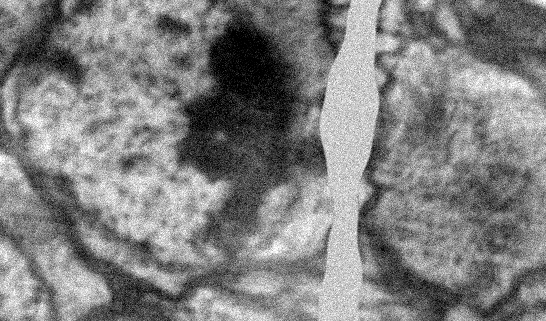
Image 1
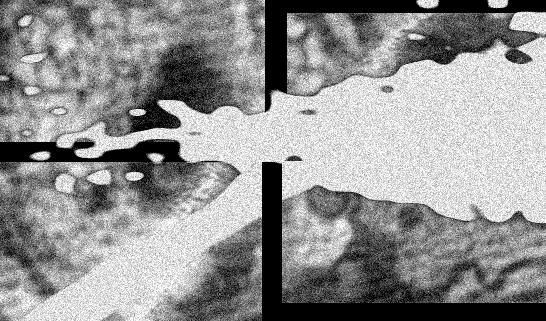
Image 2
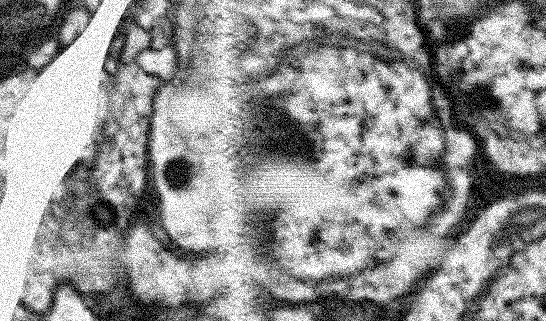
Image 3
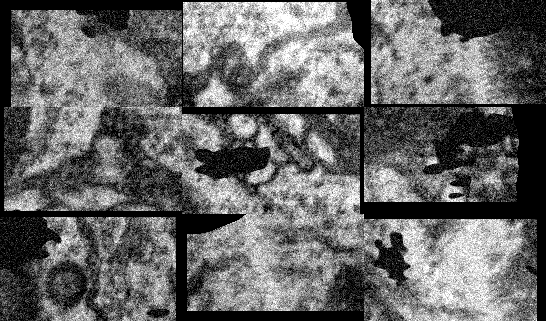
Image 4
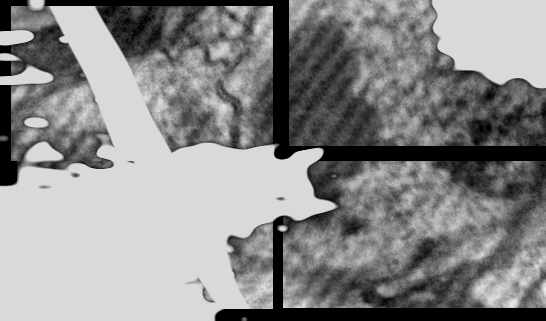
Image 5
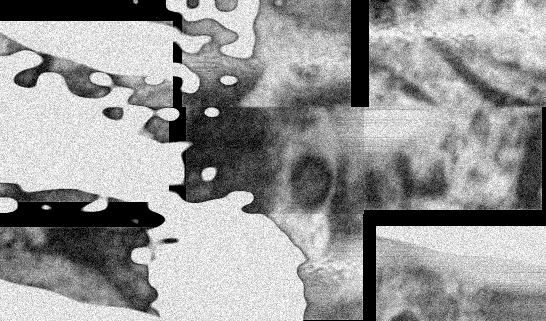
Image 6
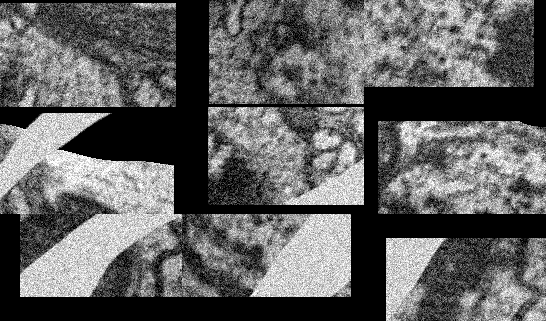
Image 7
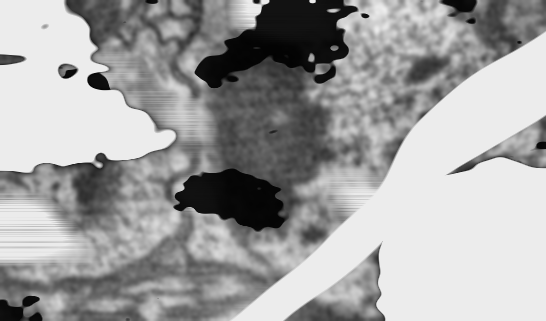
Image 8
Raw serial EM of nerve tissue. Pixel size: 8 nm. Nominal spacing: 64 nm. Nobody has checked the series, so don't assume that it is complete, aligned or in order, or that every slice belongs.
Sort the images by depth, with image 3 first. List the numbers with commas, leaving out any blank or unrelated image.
3, 6, 2, 4, 1, 7, 5, 8

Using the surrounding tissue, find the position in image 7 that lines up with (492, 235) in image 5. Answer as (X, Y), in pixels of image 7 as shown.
(197, 240)

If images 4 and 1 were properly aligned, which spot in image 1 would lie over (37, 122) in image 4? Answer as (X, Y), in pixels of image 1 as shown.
(268, 205)

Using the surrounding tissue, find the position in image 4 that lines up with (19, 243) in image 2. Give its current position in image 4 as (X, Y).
(367, 272)

